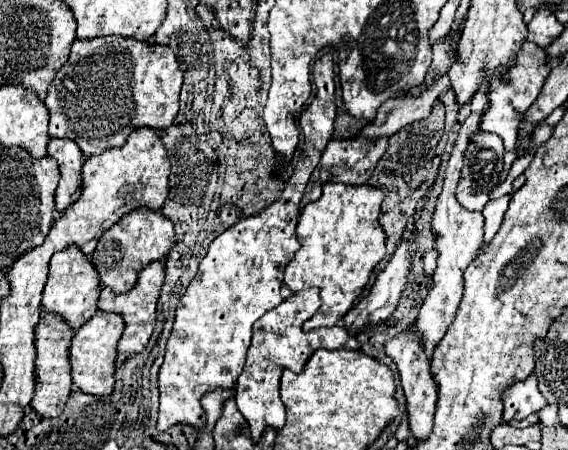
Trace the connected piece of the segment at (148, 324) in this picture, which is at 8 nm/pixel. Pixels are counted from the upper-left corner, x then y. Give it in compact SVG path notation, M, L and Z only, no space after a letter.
M151 263L147 265L141 273L139 273L139 279L137 279L137 285L129 291L129 293L123 293L123 295L117 295L117 293L109 293L109 289L101 289L101 295L99 295L99 301L97 301L97 307L101 311L113 311L113 313L119 313L125 321L125 331L121 335L121 341L117 345L117 351L119 355L135 355L139 351L145 349L153 329L155 329L155 321L157 321L157 313L155 313L155 307L157 307L157 299L159 299L159 289L163 285L163 277L165 277L165 267L163 263Z

